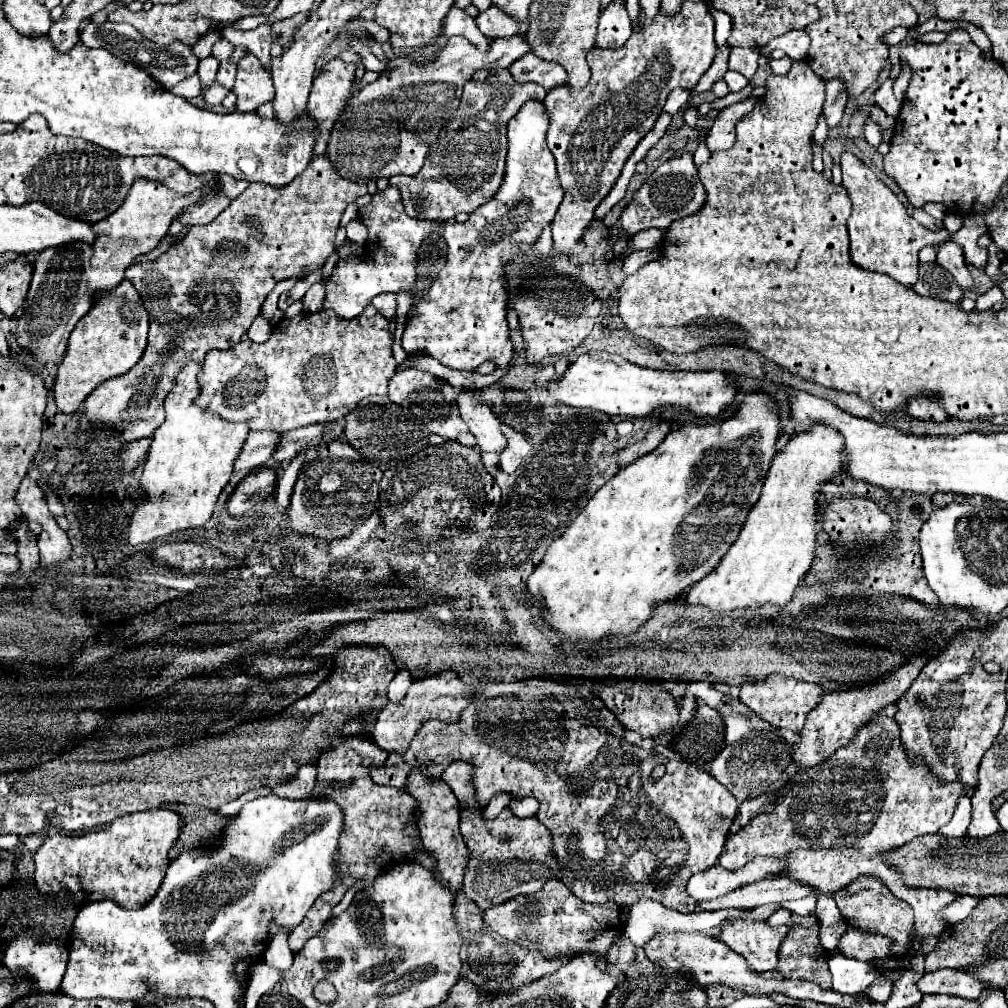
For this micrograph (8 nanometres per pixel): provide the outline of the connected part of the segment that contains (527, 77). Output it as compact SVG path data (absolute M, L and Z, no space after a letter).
M531 51L513 63L509 67L509 73L513 75L513 79L517 83L533 81L533 83L539 83L541 87L545 87L545 91L551 91L567 81L567 73L561 65L545 63L543 59L531 55Z

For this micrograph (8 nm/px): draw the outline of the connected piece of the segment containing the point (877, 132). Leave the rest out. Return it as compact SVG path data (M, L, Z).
M871 119L865 123L865 139L867 139L867 143L869 143L873 149L877 149L879 143L881 143L881 129L879 129L879 125L875 125Z

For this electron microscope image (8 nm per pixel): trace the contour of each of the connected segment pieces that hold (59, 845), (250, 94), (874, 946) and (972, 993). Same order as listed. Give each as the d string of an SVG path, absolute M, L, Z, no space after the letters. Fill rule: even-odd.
M149 809L141 813L131 813L115 819L103 831L67 837L57 831L51 831L39 851L35 853L35 883L41 893L57 895L61 889L71 891L71 901L81 907L91 901L113 899L125 909L137 909L147 903L159 889L163 875L169 865L169 849L177 841L181 831L181 817L169 809Z
M247 55L239 61L233 93L237 95L237 111L241 113L257 111L263 103L273 99L271 75L255 55Z
M847 925L847 931L843 933L843 937L839 939L837 951L849 959L859 959L859 961L875 961L875 959L891 959L891 939L875 935L875 933L867 933L867 931L859 931L851 925Z
M939 969L935 973L925 973L917 985L925 995L945 993L945 995L961 995L965 999L979 999L987 987L983 981L955 969Z

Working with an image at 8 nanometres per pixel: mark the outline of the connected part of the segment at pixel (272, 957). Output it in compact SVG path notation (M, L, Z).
M277 935L277 937L269 943L267 955L265 955L265 963L267 963L269 967L275 967L275 969L281 971L281 973L291 967L291 963L293 963L293 953L291 953L291 949L289 949L289 945L287 945L287 937L279 937L279 935Z

